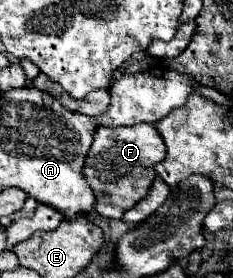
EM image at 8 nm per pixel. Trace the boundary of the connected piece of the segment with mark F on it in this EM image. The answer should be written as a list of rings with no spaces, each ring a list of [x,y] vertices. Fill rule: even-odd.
[[[138,123],[132,127],[100,127],[86,157],[86,179],[96,193],[96,211],[108,219],[122,219],[124,211],[146,197],[156,177],[154,165],[164,161],[166,145],[154,125]]]

